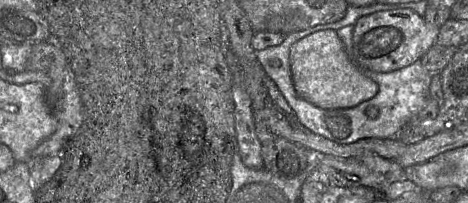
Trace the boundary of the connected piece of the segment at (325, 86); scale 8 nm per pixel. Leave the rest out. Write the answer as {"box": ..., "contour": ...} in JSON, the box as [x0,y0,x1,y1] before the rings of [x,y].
{"box":[289,30,379,108],"contour":[[[320,30],[292,44],[289,66],[297,96],[320,108],[351,108],[372,99],[379,89],[375,81],[359,71],[336,30]]]}

